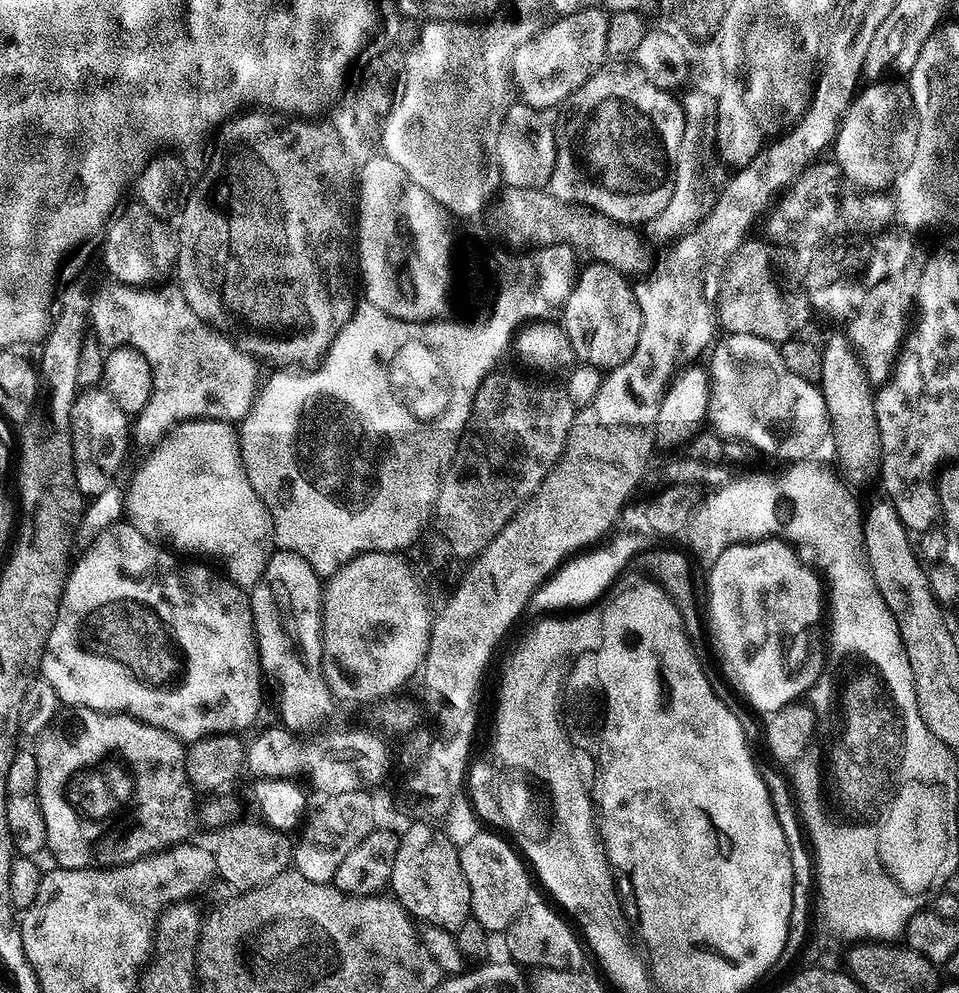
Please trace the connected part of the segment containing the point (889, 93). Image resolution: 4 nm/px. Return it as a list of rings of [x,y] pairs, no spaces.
[[[878,82],[869,85],[864,93],[861,91],[853,99],[851,108],[841,119],[840,131],[837,132],[834,141],[834,149],[836,148],[834,160],[839,164],[844,179],[857,189],[869,188],[867,191],[872,194],[891,189],[895,185],[900,171],[907,166],[910,158],[914,158],[914,145],[918,143],[918,122],[907,87],[903,83],[886,83]]]

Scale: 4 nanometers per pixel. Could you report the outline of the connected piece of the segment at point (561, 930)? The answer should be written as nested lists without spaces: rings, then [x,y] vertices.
[[[529,902],[522,910],[522,914],[518,914],[518,918],[514,918],[514,922],[510,922],[508,931],[503,933],[502,936],[509,954],[512,955],[509,957],[521,966],[530,964],[530,968],[534,970],[546,968],[553,968],[554,970],[583,969],[585,967],[584,954],[586,955],[586,948],[578,935],[577,929],[571,924],[572,929],[563,920],[565,917],[551,903],[548,904]]]

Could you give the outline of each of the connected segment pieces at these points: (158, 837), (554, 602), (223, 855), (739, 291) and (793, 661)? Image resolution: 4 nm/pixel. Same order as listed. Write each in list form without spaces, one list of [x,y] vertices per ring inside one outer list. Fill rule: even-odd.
[[[73,708],[61,711],[52,719],[44,732],[35,737],[34,751],[38,762],[38,798],[42,818],[46,822],[46,848],[56,859],[55,863],[61,868],[114,868],[117,864],[129,864],[140,856],[149,856],[152,852],[160,852],[164,848],[181,843],[188,832],[188,815],[193,815],[192,799],[194,793],[186,778],[184,765],[185,745],[169,732],[143,724],[132,716],[125,716],[119,712],[95,712],[92,708]]]
[[[644,532],[624,534],[604,546],[599,545],[569,557],[537,588],[528,600],[527,613],[530,616],[532,614],[539,617],[547,614],[574,612],[591,607],[592,602],[596,601],[603,593],[605,595],[614,586],[621,577],[622,573],[620,572],[627,566],[628,562],[631,559],[633,561],[651,547],[649,541],[651,542],[649,535]]]
[[[229,823],[219,829],[220,836],[214,843],[216,854],[216,876],[224,879],[236,892],[245,892],[251,888],[261,888],[266,882],[278,878],[278,874],[289,871],[293,863],[293,841],[288,841],[289,833],[268,824]]]
[[[745,239],[723,265],[724,285],[720,288],[720,297],[714,300],[718,309],[718,324],[725,333],[753,335],[779,346],[793,339],[798,334],[796,332],[807,324],[809,297],[796,280],[784,280],[781,284],[776,281],[776,272],[772,267],[781,249],[767,239],[752,239]]]
[[[773,538],[751,544],[735,544],[722,550],[707,572],[706,620],[708,616],[712,640],[720,655],[720,668],[732,683],[733,690],[741,692],[748,699],[749,706],[757,708],[761,714],[778,710],[803,697],[800,695],[807,688],[808,680],[800,676],[800,671],[808,660],[812,627],[822,620],[822,588],[809,565],[797,556],[795,547]]]

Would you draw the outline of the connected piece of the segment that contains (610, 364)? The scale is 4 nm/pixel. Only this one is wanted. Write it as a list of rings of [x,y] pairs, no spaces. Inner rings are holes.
[[[595,262],[581,267],[576,277],[574,290],[570,290],[570,298],[562,309],[562,327],[569,336],[575,359],[582,364],[589,364],[601,370],[611,370],[622,366],[630,354],[634,354],[634,346],[638,346],[638,334],[642,331],[642,310],[638,296],[632,293],[629,279],[623,273],[616,272],[604,264]]]

